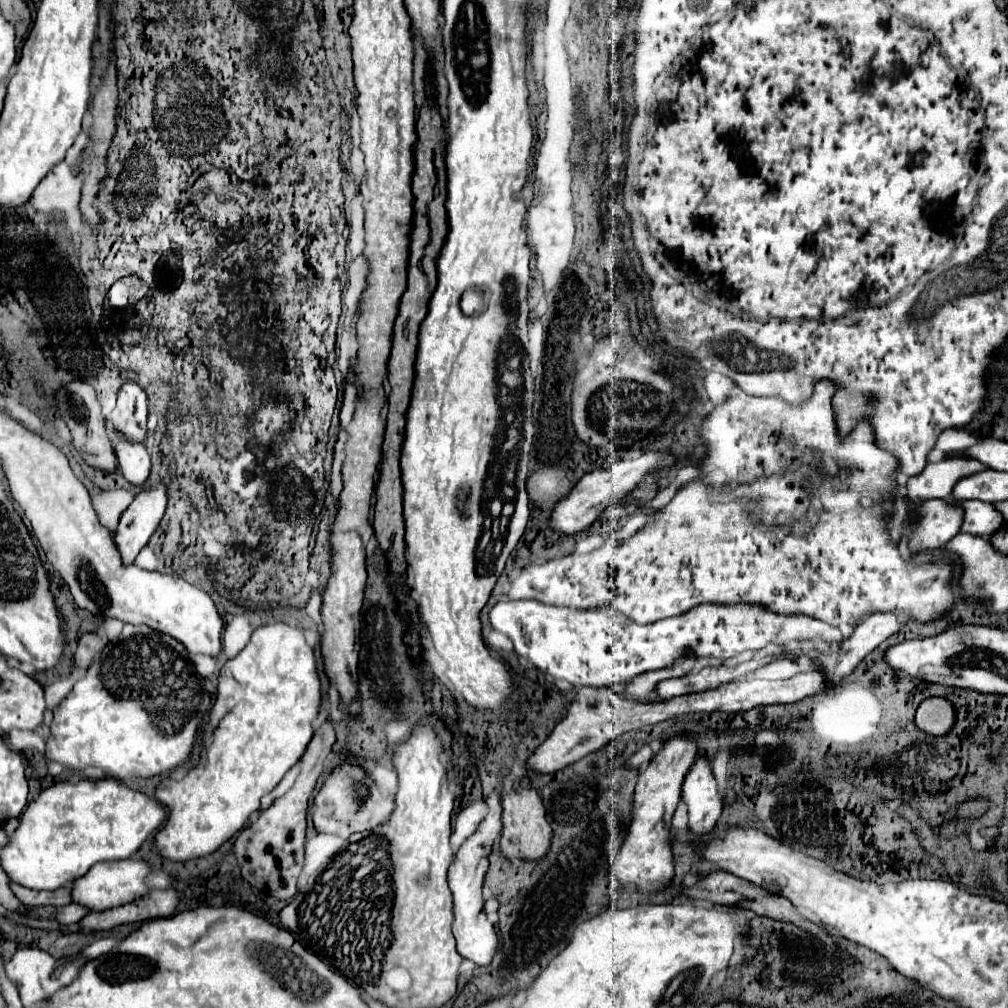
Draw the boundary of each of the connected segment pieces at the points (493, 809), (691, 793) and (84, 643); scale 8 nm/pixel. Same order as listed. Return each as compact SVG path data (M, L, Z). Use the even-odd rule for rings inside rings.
M496 791L492 795L492 799L488 799L488 805L490 805L490 813L484 817L484 821L480 823L476 833L470 835L466 839L466 843L458 849L456 859L448 871L448 883L450 883L450 889L454 893L454 915L456 915L452 931L454 931L454 937L458 943L458 953L464 959L474 961L478 967L488 967L496 955L496 949L498 949L498 937L496 937L494 925L488 921L488 917L482 911L482 907L484 907L482 883L484 883L484 873L488 869L488 853L490 853L492 843L502 827L500 791Z
M704 755L696 757L686 775L682 785L682 799L688 805L688 827L694 833L712 831L722 811L722 797L710 761Z
M96 631L84 633L84 635L80 637L78 649L76 649L76 653L74 653L74 663L76 663L76 667L78 667L78 669L86 669L86 667L92 663L92 659L96 657L96 653L98 653L100 649L104 649L106 643L108 643L108 639L102 637L102 635L98 635Z

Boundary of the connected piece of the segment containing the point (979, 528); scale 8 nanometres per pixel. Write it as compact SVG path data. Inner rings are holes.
M950 501L962 507L964 511L964 521L960 531L970 533L970 535L982 535L990 537L1000 525L1002 525L1002 515L994 509L992 503L982 503L982 501Z

